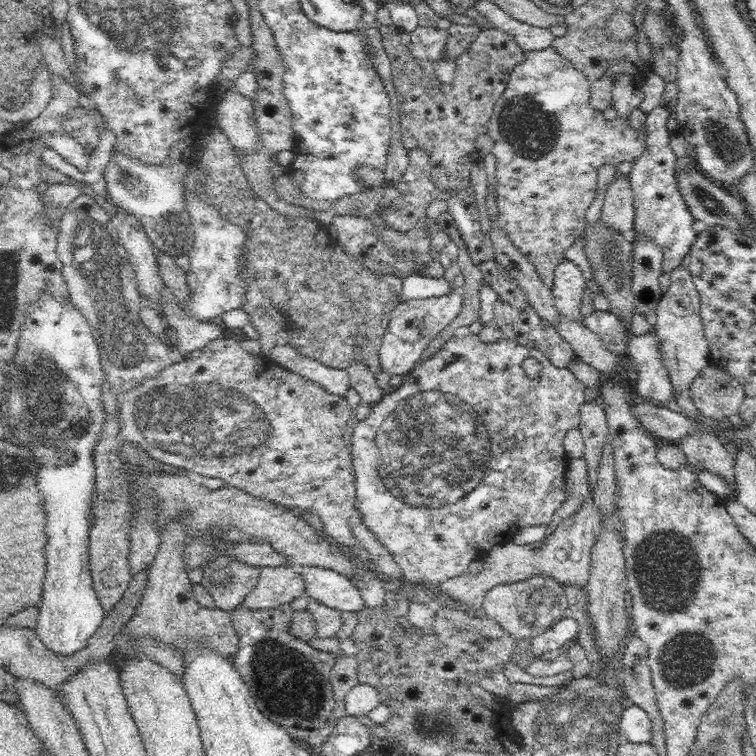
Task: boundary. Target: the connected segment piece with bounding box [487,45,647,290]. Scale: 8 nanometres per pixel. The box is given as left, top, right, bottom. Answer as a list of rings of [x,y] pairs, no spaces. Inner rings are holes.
[[[552,45],[548,46],[544,50],[536,49],[533,51],[525,52],[525,58],[522,64],[515,66],[514,70],[510,73],[506,84],[506,90],[501,95],[501,98],[496,102],[494,106],[494,112],[488,122],[487,134],[495,142],[491,153],[496,157],[495,163],[495,179],[497,192],[496,205],[498,205],[498,216],[496,223],[499,225],[510,239],[512,246],[518,249],[526,259],[528,259],[536,269],[536,272],[540,276],[540,280],[547,286],[548,289],[552,289],[552,282],[554,282],[554,270],[556,266],[566,259],[566,250],[574,244],[576,238],[583,236],[585,227],[587,225],[586,212],[590,208],[590,204],[594,202],[596,198],[596,188],[598,188],[598,168],[604,166],[604,164],[613,164],[618,166],[622,162],[634,163],[636,158],[646,150],[646,136],[647,131],[636,130],[633,128],[629,121],[622,119],[611,121],[606,119],[603,112],[595,110],[590,105],[591,96],[591,84],[586,78],[586,75],[582,71],[579,71],[572,61],[564,58],[558,54],[557,49]]]

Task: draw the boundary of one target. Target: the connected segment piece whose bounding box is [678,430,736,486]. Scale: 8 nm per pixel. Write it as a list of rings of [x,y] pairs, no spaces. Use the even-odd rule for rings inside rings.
[[[702,430],[681,439],[678,445],[684,451],[687,462],[695,466],[698,472],[711,470],[717,476],[721,476],[729,486],[735,484],[735,455],[724,448],[715,434]]]

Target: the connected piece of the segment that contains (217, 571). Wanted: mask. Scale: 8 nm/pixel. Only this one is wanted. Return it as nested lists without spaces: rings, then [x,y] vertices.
[[[218,555],[203,569],[202,585],[212,595],[215,606],[231,611],[240,606],[259,582],[261,570],[228,555]]]

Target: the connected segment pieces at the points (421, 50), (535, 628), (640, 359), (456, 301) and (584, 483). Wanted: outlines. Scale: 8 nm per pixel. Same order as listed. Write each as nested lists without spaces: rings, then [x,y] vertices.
[[[418,26],[411,32],[409,50],[416,58],[437,59],[444,52],[448,30]]]
[[[546,574],[518,583],[494,585],[486,591],[482,607],[483,616],[496,621],[515,640],[523,638],[530,641],[568,614],[564,587]]]
[[[654,311],[644,315],[650,323],[650,331],[644,336],[629,336],[625,357],[638,365],[637,391],[644,398],[652,398],[658,405],[673,405],[674,392],[669,371],[661,362],[660,340],[654,323]]]
[[[452,289],[452,292],[444,296],[432,296],[431,298],[401,301],[390,318],[386,335],[378,350],[382,371],[390,377],[394,375],[408,376],[422,361],[421,357],[430,345],[455,320],[464,305],[461,290]]]
[[[586,458],[568,459],[566,467],[566,500],[556,511],[556,514],[560,514],[560,520],[566,520],[574,512],[578,512],[588,496],[590,496],[590,481],[588,481]]]

